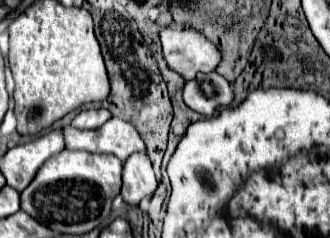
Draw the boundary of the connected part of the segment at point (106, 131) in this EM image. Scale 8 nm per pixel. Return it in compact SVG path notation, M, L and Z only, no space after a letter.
M112 118L98 130L78 130L72 126L64 128L68 150L88 150L98 154L114 154L122 162L134 152L146 152L146 146L136 128L122 120Z

